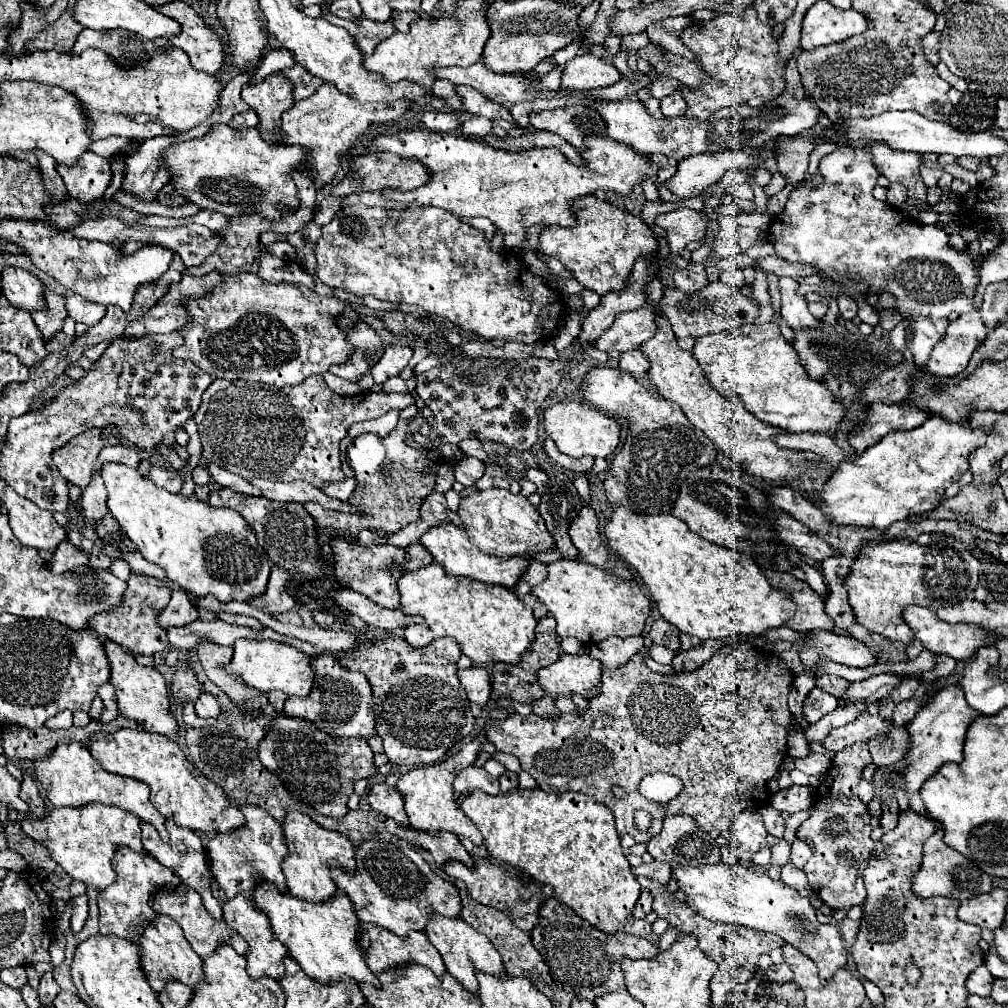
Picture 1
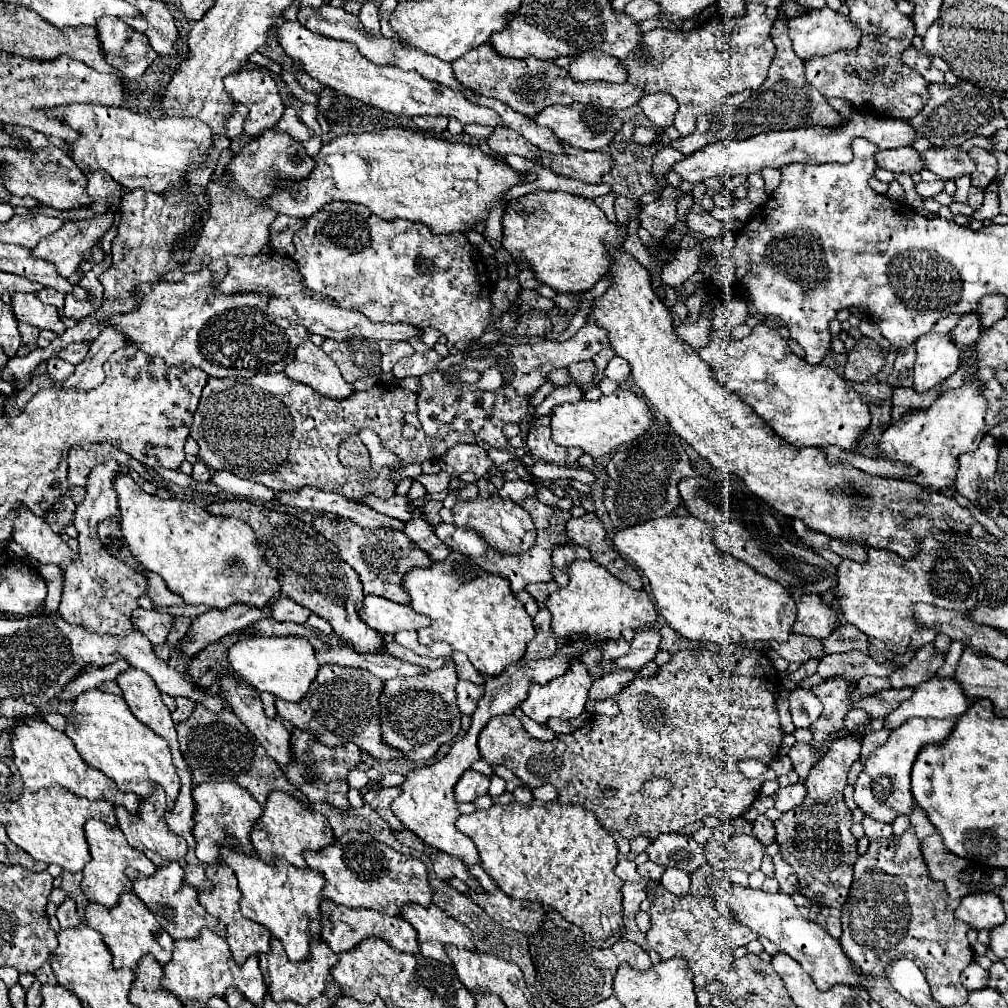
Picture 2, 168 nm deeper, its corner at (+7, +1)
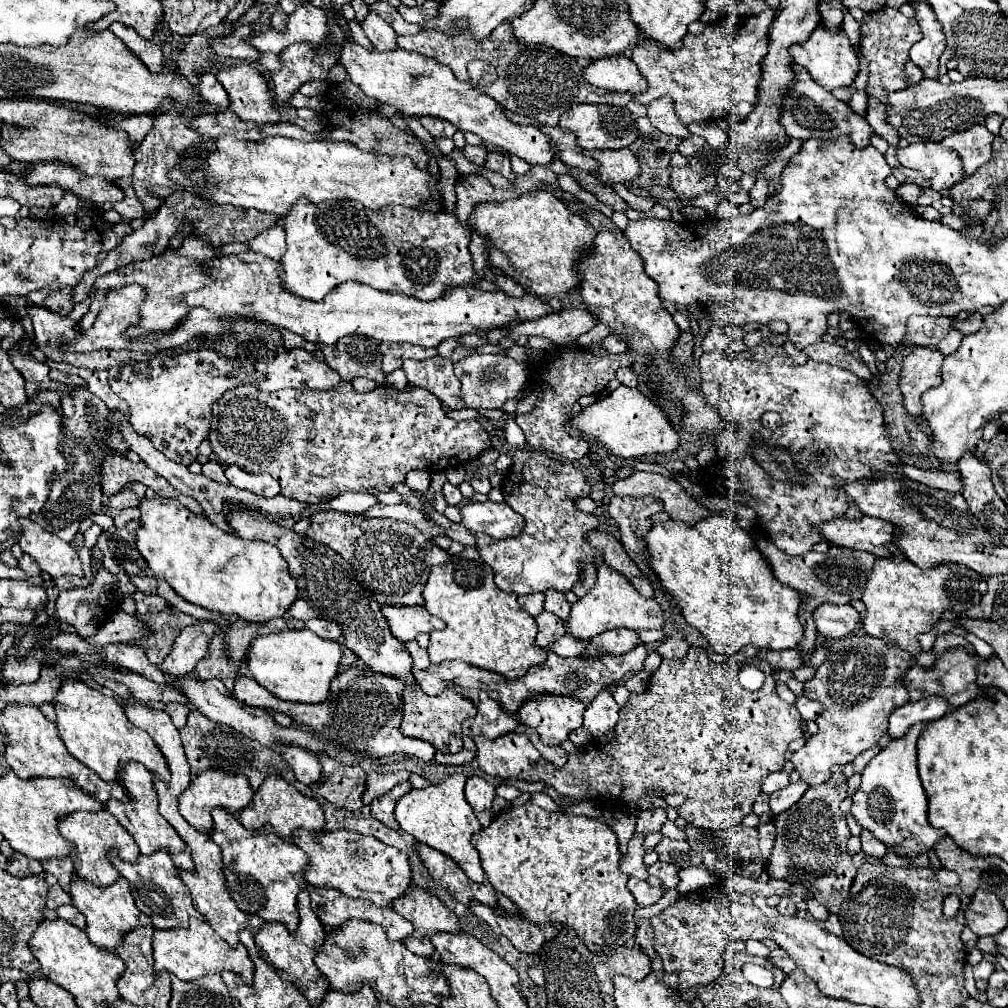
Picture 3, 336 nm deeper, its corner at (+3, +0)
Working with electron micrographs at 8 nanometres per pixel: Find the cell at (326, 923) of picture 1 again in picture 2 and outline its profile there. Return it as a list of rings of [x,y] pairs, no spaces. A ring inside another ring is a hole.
[[[223,847],[221,851],[223,851],[223,861],[235,871],[239,879],[239,889],[243,893],[241,913],[247,919],[267,927],[269,933],[283,943],[289,961],[301,963],[303,959],[309,959],[311,939],[319,939],[319,931],[321,931],[319,907],[325,901],[323,887],[327,885],[323,875],[313,869],[297,869],[285,859],[279,859],[275,865],[267,865],[257,857],[241,855],[227,847]]]

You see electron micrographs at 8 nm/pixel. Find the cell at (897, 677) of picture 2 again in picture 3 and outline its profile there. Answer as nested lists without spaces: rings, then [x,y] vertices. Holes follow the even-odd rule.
[[[947,632],[947,634],[939,634],[937,636],[937,640],[935,640],[935,646],[933,646],[933,652],[937,654],[937,656],[941,656],[947,648],[965,648],[967,652],[971,652],[971,654],[975,654],[975,650],[973,650],[973,646],[965,640],[965,636],[959,636],[959,634],[953,634],[953,632]]]

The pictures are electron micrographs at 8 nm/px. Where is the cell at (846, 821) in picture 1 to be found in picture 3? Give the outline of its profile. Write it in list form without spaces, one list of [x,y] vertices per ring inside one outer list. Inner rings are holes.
[[[835,768],[833,776],[825,784],[811,786],[803,794],[803,800],[795,804],[795,808],[789,808],[787,812],[781,812],[773,818],[777,838],[767,860],[767,872],[771,878],[787,880],[791,884],[803,884],[807,890],[811,890],[815,900],[827,906],[831,914],[839,912],[839,906],[847,898],[857,872],[845,848],[851,834],[845,824],[845,816],[839,810],[839,804],[845,796],[847,778],[843,776],[841,768]]]

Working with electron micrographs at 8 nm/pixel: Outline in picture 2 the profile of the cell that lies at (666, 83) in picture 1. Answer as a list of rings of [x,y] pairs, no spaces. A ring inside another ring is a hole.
[[[483,43],[483,47],[477,47],[475,51],[453,61],[453,71],[455,71],[455,77],[465,87],[469,87],[473,93],[479,93],[485,97],[495,97],[527,117],[533,117],[541,109],[555,105],[555,103],[569,105],[569,103],[579,101],[579,103],[597,105],[597,107],[605,107],[605,109],[607,107],[625,109],[625,107],[639,103],[639,99],[645,97],[643,91],[639,91],[639,87],[635,87],[631,83],[621,83],[621,85],[603,83],[603,81],[577,83],[569,77],[569,73],[565,69],[559,69],[553,61],[503,59],[493,53],[489,43]]]

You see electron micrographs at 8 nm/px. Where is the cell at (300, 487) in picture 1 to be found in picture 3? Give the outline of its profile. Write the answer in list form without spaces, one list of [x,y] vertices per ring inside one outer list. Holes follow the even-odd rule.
[[[377,504],[373,508],[369,508],[367,512],[363,512],[363,516],[369,518],[391,518],[391,520],[403,520],[407,524],[413,524],[415,528],[419,528],[425,536],[435,538],[435,536],[443,536],[443,528],[437,526],[435,522],[431,522],[421,510],[411,508],[407,504],[395,504],[395,506],[387,506],[387,504]]]

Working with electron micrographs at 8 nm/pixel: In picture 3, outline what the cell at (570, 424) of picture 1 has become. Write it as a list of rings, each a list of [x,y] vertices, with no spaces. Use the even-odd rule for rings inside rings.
[[[619,386],[607,398],[595,402],[589,408],[571,420],[579,432],[593,434],[601,444],[605,444],[613,454],[623,458],[637,458],[643,454],[657,454],[657,452],[673,452],[679,446],[679,434],[665,416],[665,412],[647,398],[641,390]]]

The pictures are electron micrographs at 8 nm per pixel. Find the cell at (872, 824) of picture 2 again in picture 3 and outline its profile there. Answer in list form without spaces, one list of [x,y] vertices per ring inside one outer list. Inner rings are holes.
[[[861,832],[861,844],[863,844],[863,852],[867,856],[873,856],[873,858],[883,858],[887,854],[887,848],[883,848],[883,844],[879,840],[875,840],[869,832]]]

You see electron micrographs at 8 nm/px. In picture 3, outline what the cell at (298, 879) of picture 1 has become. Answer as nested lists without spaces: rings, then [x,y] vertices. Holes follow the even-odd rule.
[[[277,774],[267,776],[267,780],[257,788],[257,792],[253,794],[253,802],[239,812],[239,822],[249,830],[261,828],[263,824],[271,824],[277,830],[277,834],[287,842],[291,842],[291,832],[299,826],[303,826],[311,832],[319,832],[319,830],[323,830],[323,824],[325,824],[319,802],[303,796]]]

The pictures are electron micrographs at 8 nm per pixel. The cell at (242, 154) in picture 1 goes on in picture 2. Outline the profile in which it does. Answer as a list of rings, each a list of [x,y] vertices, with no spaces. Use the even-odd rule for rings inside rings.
[[[73,103],[65,107],[55,107],[45,113],[47,117],[57,117],[71,125],[75,131],[81,133],[81,137],[71,145],[73,151],[73,161],[83,173],[91,173],[97,169],[107,171],[119,185],[125,189],[145,189],[153,193],[163,193],[171,185],[187,183],[187,167],[191,163],[199,163],[199,157],[207,155],[213,147],[213,135],[211,127],[203,123],[201,119],[191,119],[191,117],[147,117],[139,115],[131,109],[125,107],[105,107],[105,105],[91,105],[91,103]]]

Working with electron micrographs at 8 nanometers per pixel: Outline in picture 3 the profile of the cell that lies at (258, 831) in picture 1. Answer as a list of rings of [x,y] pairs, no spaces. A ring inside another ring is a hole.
[[[207,770],[207,772],[201,772],[199,776],[195,776],[191,780],[189,788],[179,796],[179,812],[197,830],[211,832],[211,826],[213,826],[211,810],[213,808],[219,806],[219,808],[225,808],[231,814],[237,814],[247,804],[251,804],[251,798],[253,798],[253,788],[247,784],[245,776],[235,776],[235,774],[219,772],[219,770]]]

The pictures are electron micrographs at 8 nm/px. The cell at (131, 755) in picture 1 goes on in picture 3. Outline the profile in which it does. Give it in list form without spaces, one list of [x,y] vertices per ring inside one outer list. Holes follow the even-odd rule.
[[[63,678],[61,688],[53,700],[55,706],[55,726],[59,738],[65,742],[65,748],[87,768],[91,768],[101,780],[117,780],[121,764],[135,760],[147,766],[147,770],[155,772],[159,778],[167,780],[169,770],[165,758],[159,754],[159,748],[151,740],[147,732],[135,728],[127,718],[125,710],[109,696],[85,686],[79,680]]]

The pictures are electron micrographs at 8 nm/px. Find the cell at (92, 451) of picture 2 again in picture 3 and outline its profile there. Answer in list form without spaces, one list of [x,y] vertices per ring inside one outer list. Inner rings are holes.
[[[125,456],[105,458],[105,462],[101,466],[103,494],[113,496],[113,494],[121,492],[123,486],[129,484],[129,482],[141,482],[161,498],[177,498],[191,512],[205,516],[203,510],[199,508],[197,500],[193,500],[189,496],[183,496],[181,492],[171,488],[171,484],[167,484],[167,480],[163,480],[163,476],[159,476],[157,472],[151,472],[151,468],[147,468],[143,462],[131,462]]]

